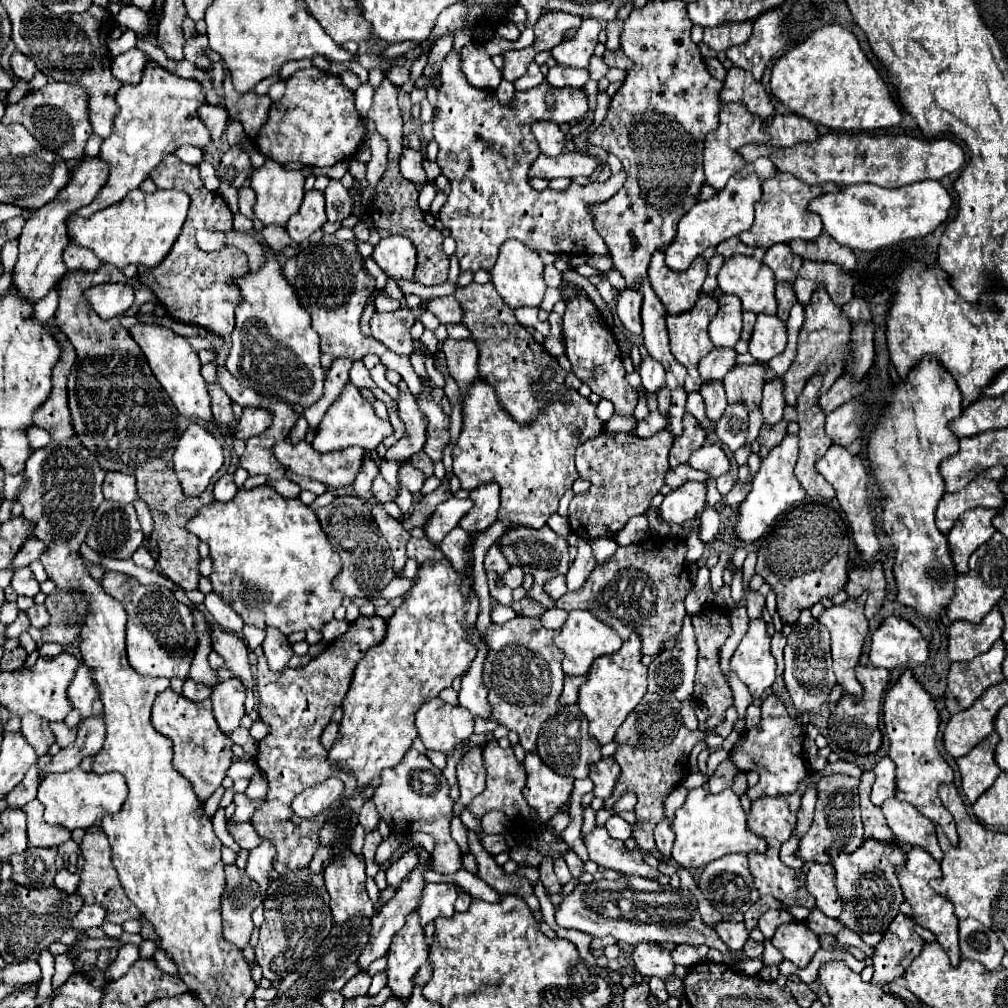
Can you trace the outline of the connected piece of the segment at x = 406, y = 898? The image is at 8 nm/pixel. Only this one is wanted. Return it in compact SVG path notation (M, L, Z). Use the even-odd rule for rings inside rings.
M431 856L427 858L427 862L417 864L417 868L411 872L411 878L407 878L407 882L403 882L403 886L399 886L397 894L381 908L381 914L373 916L369 944L365 946L365 950L361 952L361 956L357 960L361 966L361 972L367 972L369 964L373 960L385 956L385 952L389 950L389 944L391 944L391 936L403 926L405 916L419 908L423 888L427 884L423 874L427 870L433 870Z

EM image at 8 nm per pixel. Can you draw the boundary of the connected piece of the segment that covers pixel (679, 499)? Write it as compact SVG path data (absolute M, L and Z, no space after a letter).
M685 482L683 486L671 490L659 510L661 510L661 518L665 522L673 522L673 524L681 524L685 520L691 520L691 518L697 518L707 500L705 500L705 494L707 494L707 488L705 484L701 482Z

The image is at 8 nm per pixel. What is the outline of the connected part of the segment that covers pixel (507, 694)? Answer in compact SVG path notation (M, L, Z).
M515 616L513 620L505 624L491 624L487 628L487 662L483 664L483 682L487 682L489 690L489 702L493 708L491 718L497 724L507 726L509 730L515 730L519 734L519 742L525 748L525 752L535 750L537 734L541 730L541 724L551 718L557 712L557 700L563 690L563 670L561 670L561 660L563 652L553 644L557 630L545 630L539 624L539 618L527 618L527 616Z

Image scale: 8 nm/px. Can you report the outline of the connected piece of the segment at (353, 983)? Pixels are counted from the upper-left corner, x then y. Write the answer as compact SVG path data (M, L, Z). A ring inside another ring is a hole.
M357 974L357 976L353 976L351 980L347 980L347 984L343 986L341 994L343 994L345 998L351 998L351 996L355 998L355 996L367 994L369 984L371 984L371 976L369 976L369 974Z

